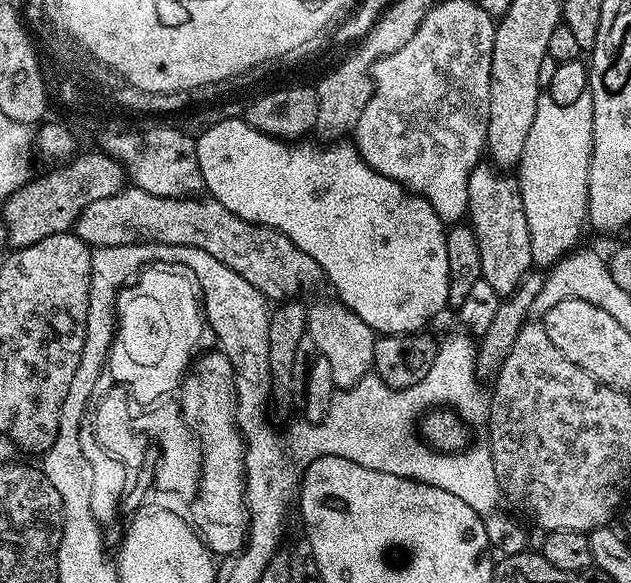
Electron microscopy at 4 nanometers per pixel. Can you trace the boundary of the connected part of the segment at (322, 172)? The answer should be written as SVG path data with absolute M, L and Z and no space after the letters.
M240 116L215 122L202 137L196 138L196 142L199 171L201 178L205 181L208 196L212 200L223 203L223 207L227 211L239 215L239 219L250 221L256 225L266 225L269 229L277 229L283 235L287 235L287 239L291 239L291 243L295 247L299 247L299 251L311 255L311 259L315 259L315 263L319 263L324 280L328 284L329 281L333 284L334 291L338 293L334 294L339 298L341 304L352 309L355 315L359 315L359 319L363 319L363 323L370 325L378 334L416 333L424 330L425 324L441 308L446 308L449 305L449 296L447 295L447 279L449 278L447 275L447 243L445 242L446 222L439 219L435 207L431 207L431 203L426 197L403 188L398 181L387 175L379 175L379 171L375 171L361 158L361 153L357 150L356 144L349 142L348 145L348 140L341 139L336 143L326 144L329 145L326 149L320 149L317 145L301 145L305 143L281 141L277 137L251 128Z

